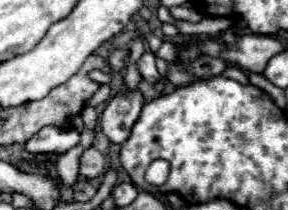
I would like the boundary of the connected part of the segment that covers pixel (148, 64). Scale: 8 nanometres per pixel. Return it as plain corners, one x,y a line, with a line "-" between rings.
145,52
141,56
139,70
141,70
143,80
147,80
149,84
157,84
161,80
161,74
157,72
157,66
155,66
155,54
151,54
151,52

